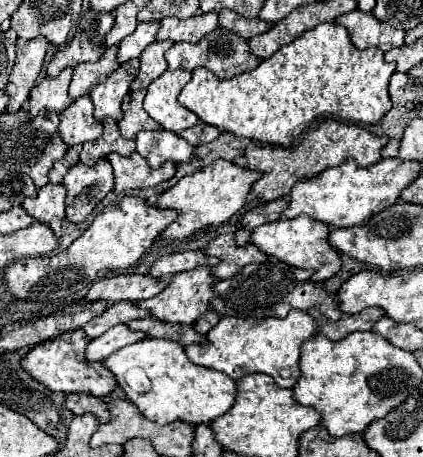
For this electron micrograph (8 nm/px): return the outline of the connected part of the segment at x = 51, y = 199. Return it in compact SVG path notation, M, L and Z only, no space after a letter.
M47 184L39 188L37 198L27 198L27 202L23 202L23 208L35 220L49 224L55 216L65 218L65 194L67 190L63 184Z

